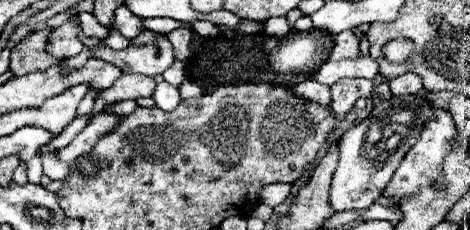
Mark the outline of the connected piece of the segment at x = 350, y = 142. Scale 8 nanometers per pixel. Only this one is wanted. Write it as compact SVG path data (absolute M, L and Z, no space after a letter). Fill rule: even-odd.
M421 90L417 94L393 96L391 100L377 104L361 124L349 128L341 136L339 166L333 174L329 196L335 212L365 208L379 200L381 190L389 184L405 154L419 140L423 126L433 118L433 110L433 104L427 100L427 90Z

